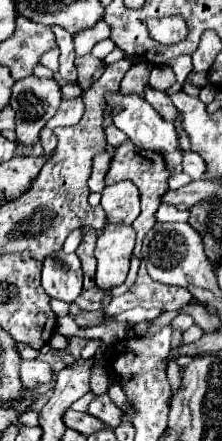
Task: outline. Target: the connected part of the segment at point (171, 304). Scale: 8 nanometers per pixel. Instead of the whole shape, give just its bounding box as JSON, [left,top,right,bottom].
[104,261,192,315]

